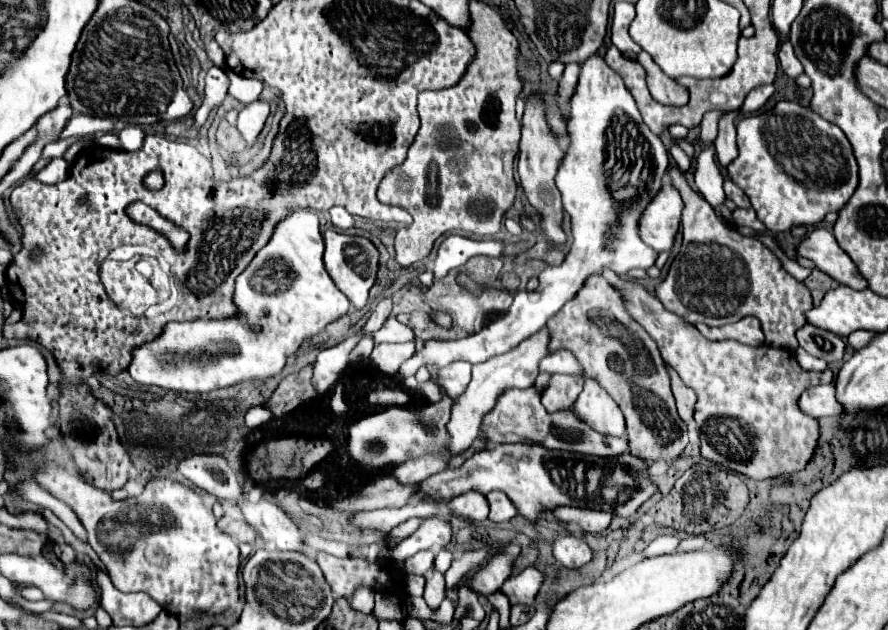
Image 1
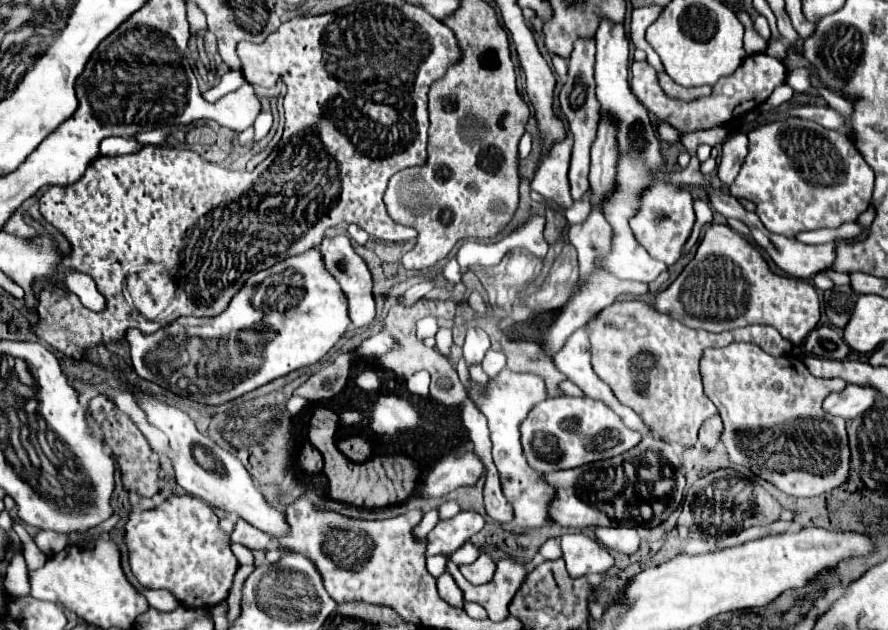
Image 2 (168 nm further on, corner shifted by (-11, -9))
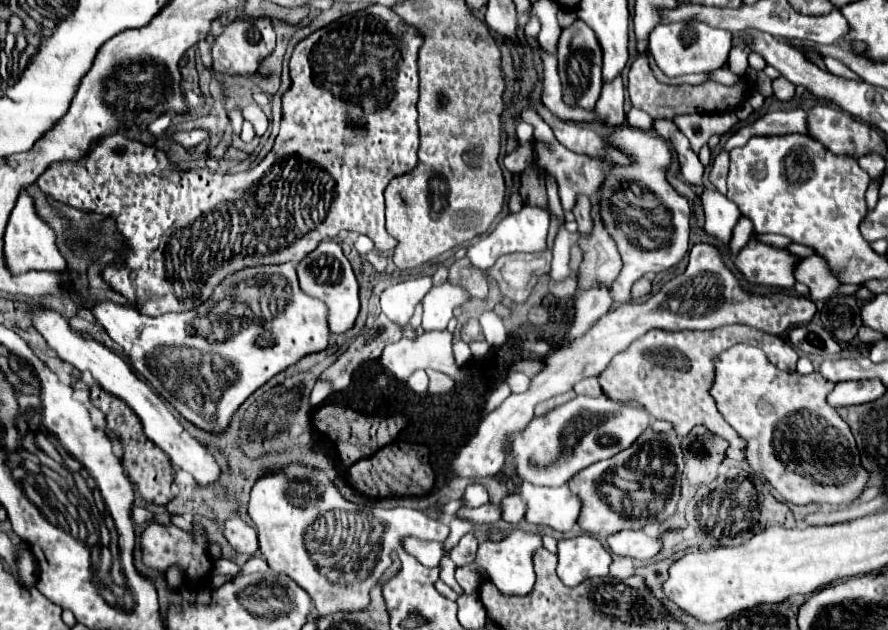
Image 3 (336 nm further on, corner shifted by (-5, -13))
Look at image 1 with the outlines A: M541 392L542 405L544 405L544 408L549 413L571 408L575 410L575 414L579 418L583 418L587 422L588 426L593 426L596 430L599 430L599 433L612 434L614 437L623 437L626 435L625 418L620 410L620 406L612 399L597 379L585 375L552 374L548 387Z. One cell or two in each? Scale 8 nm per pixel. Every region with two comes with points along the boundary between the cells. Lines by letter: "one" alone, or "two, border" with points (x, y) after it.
A: two, border (583, 375), (582, 387), (571, 407)

